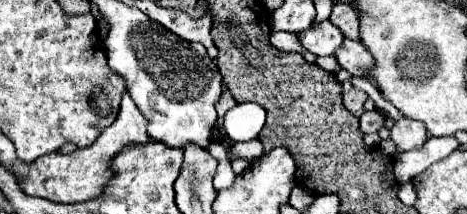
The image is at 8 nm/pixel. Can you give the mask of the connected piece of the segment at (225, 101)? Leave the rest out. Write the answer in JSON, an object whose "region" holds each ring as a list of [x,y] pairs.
{"region":[[[224,92],[222,96],[220,96],[220,100],[216,102],[216,112],[218,112],[218,128],[222,126],[222,118],[224,118],[224,114],[232,108],[232,106],[236,106],[236,100],[234,100],[234,96],[230,96],[230,92]]]}

